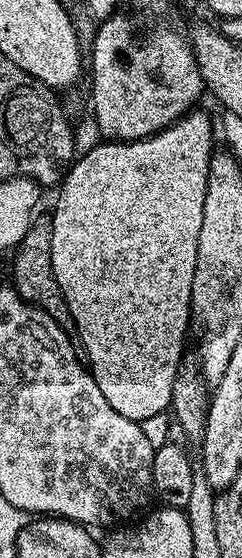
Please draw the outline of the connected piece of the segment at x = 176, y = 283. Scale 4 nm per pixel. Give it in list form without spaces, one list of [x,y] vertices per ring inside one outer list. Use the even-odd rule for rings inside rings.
[[[197,112],[186,113],[174,125],[168,125],[163,131],[145,137],[142,141],[106,140],[101,143],[105,145],[97,145],[94,149],[87,150],[82,157],[80,154],[68,166],[60,182],[61,194],[57,197],[57,206],[53,209],[53,217],[51,216],[51,267],[55,271],[59,291],[63,291],[65,296],[72,328],[77,328],[75,337],[87,358],[87,368],[92,373],[95,383],[99,383],[99,391],[103,391],[107,403],[111,403],[111,407],[115,407],[119,415],[127,415],[127,419],[142,423],[148,423],[152,417],[157,417],[164,409],[166,411],[170,408],[172,388],[175,387],[177,375],[183,368],[181,356],[185,353],[185,336],[188,333],[190,336],[191,333],[191,287],[195,283],[199,230],[203,228],[203,203],[207,203],[209,158],[215,152],[213,121],[207,114]]]

